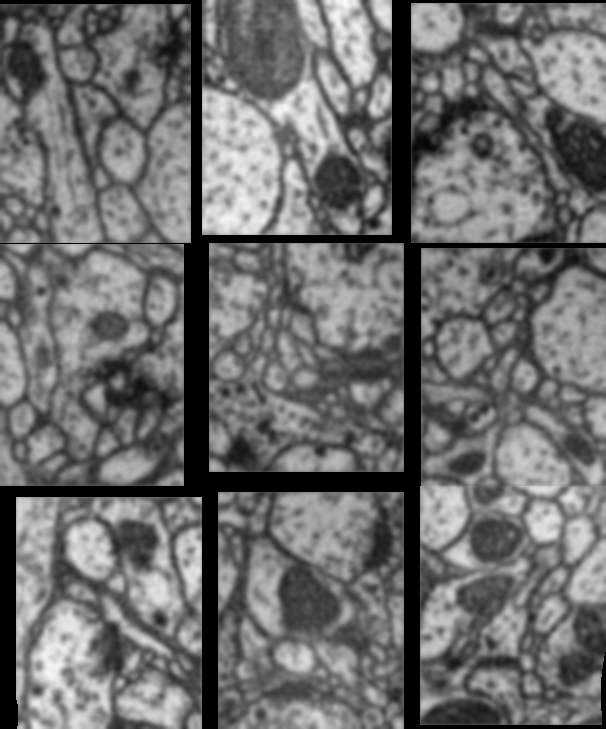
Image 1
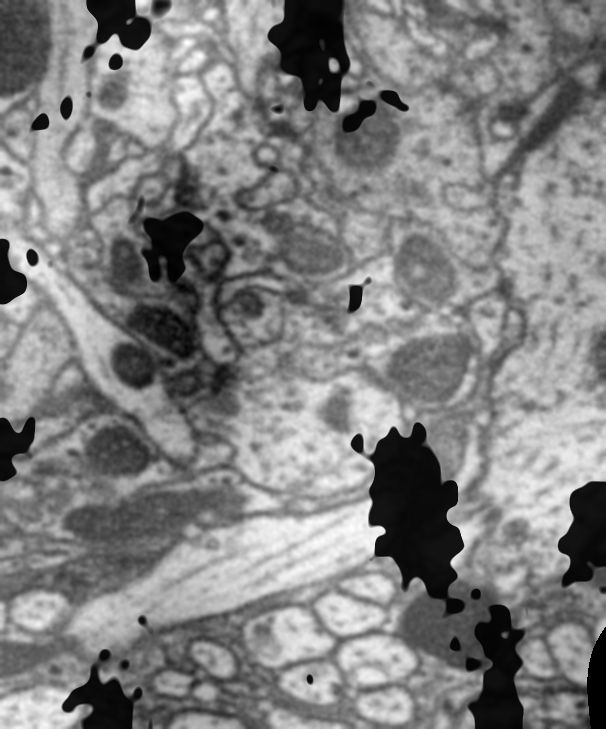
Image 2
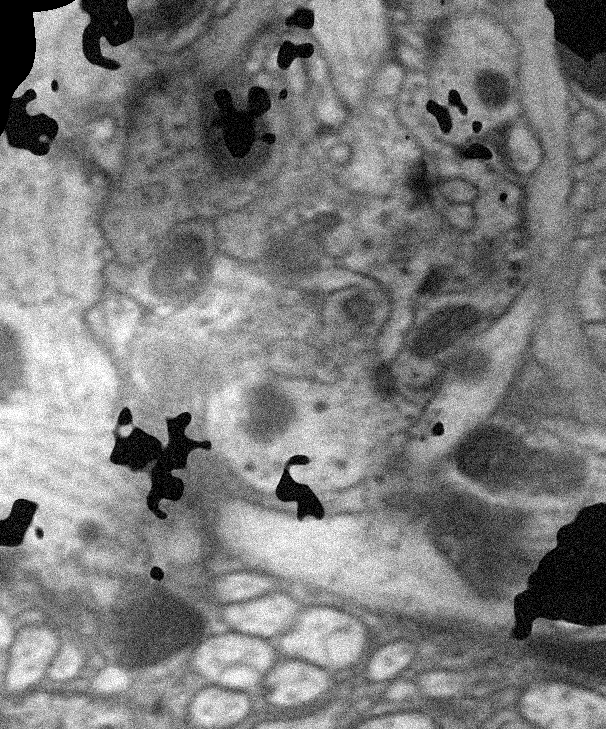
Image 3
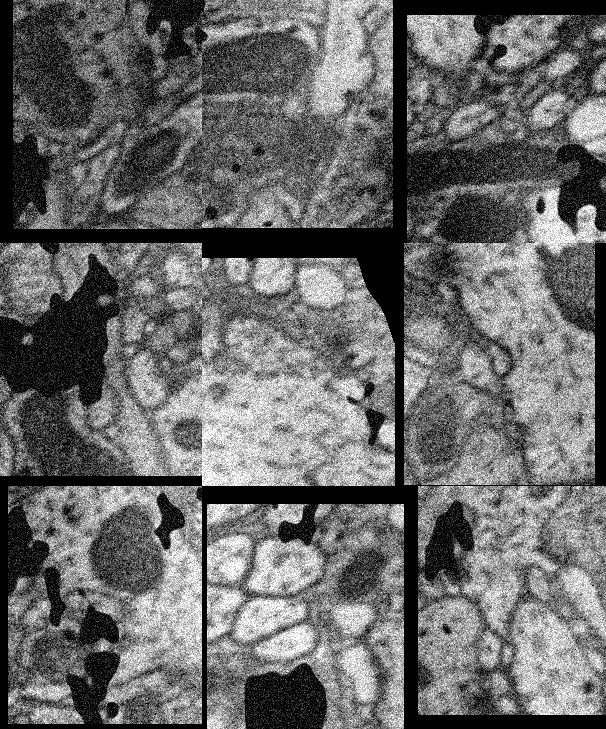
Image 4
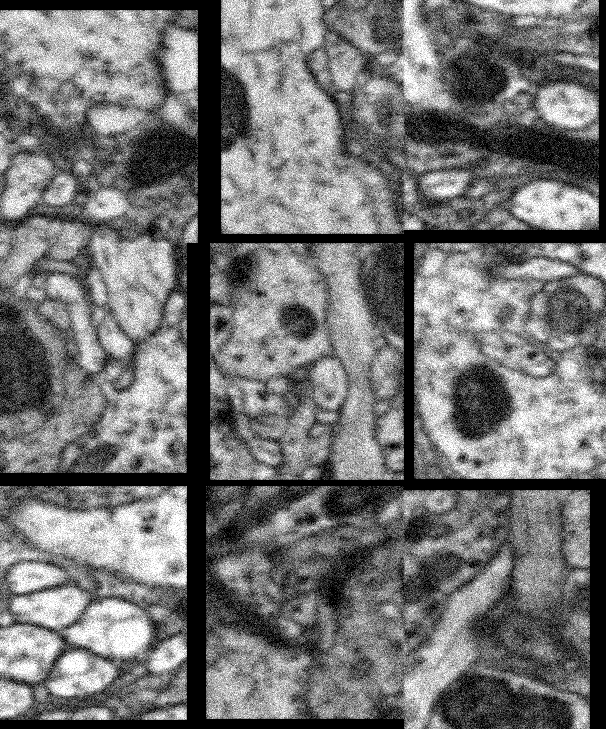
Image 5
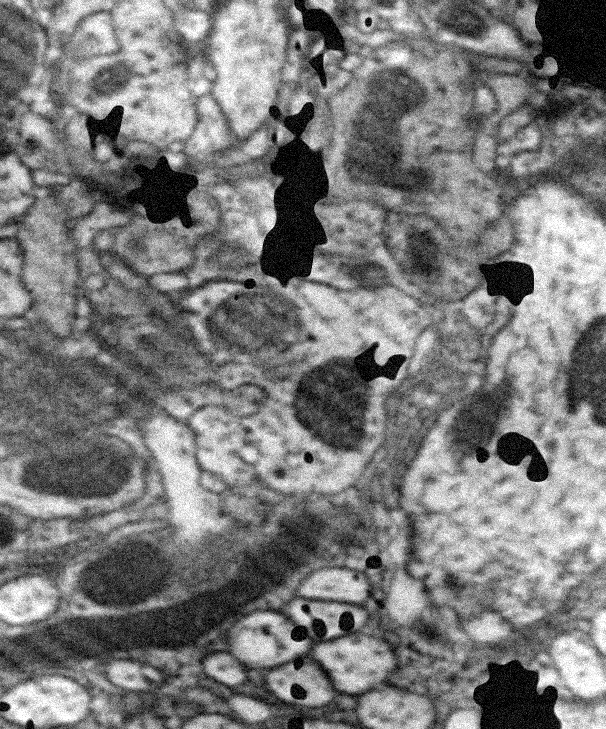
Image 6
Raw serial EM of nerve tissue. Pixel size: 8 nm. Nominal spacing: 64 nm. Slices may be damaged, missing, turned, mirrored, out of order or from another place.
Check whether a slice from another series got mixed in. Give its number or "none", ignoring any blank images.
1

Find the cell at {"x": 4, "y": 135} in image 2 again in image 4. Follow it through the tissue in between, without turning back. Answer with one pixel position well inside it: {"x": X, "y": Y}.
{"x": 102, "y": 405}

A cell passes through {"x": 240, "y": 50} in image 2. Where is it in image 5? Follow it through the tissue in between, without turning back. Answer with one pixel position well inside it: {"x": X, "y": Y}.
{"x": 131, "y": 248}

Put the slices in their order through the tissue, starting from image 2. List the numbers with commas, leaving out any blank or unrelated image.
2, 3, 5, 4, 6

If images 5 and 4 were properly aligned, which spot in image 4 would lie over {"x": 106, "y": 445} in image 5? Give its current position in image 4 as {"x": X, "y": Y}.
{"x": 538, "y": 499}

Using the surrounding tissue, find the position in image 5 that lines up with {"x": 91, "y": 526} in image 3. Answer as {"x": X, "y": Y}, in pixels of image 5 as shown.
{"x": 87, "y": 50}

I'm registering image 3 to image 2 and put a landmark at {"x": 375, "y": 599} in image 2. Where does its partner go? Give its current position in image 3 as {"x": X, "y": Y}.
{"x": 230, "y": 599}

